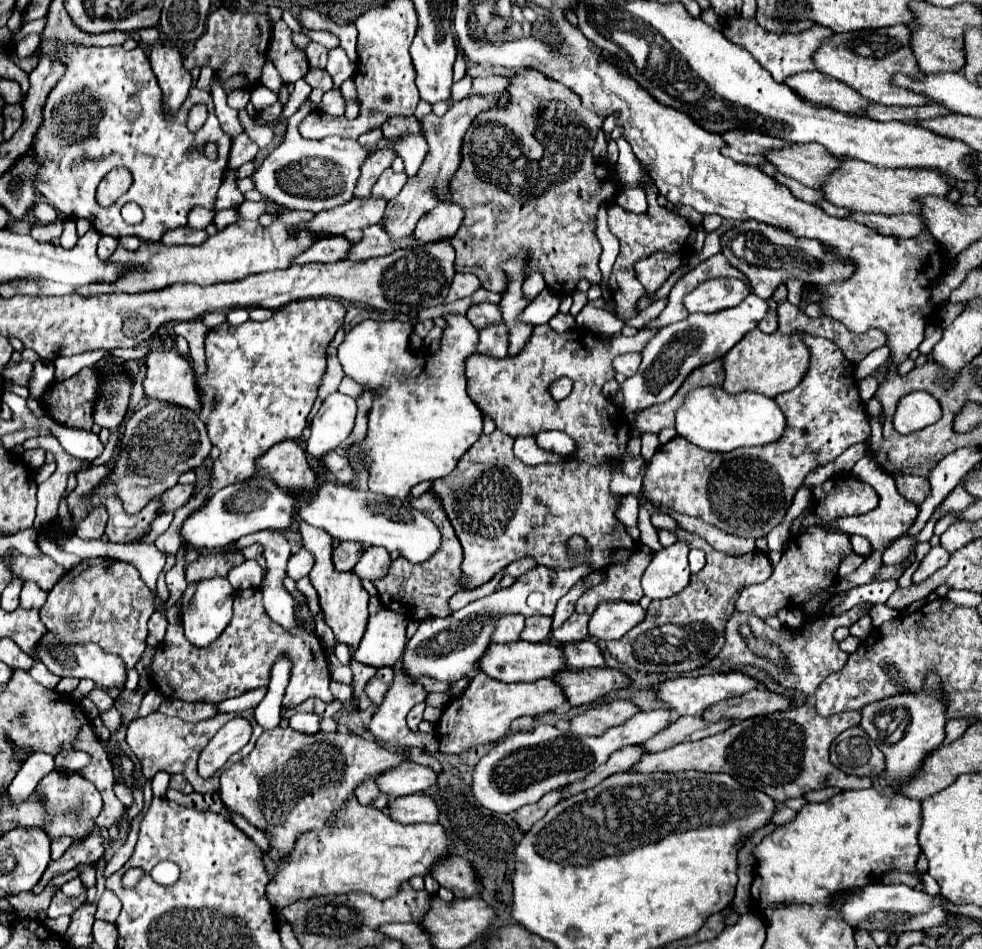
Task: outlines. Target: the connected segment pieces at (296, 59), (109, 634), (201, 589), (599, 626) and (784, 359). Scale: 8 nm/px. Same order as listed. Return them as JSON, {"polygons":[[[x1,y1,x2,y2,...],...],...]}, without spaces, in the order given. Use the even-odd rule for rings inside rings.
{"polygons":[[[279,20,271,30,267,58,273,60,279,76,285,84,293,84,309,72,309,60,307,60,305,52,301,52,293,46,291,30,283,20]],[[83,560,71,568,49,592,39,614,47,630,55,630,59,642,95,642,133,668,147,646,147,620,155,612,153,594,131,564,115,560,113,566,107,564,107,560]],[[209,578,209,580,201,580,197,584,197,590,189,602,187,612,183,612,183,628,185,628,185,638,195,644,195,646,209,646,215,638,219,638,219,634,227,628,227,624,231,622,233,616,233,588,229,586,221,586,219,578]],[[603,602,591,614,589,634,599,640,619,640,623,638,637,622,645,618,647,610,631,602]],[[759,328,751,330,723,358,725,366,723,390,729,394,759,392,763,396,775,398,783,392,793,390,805,378,809,368,809,358,811,358,809,348,797,334,781,334,779,330,773,334,765,334]]]}

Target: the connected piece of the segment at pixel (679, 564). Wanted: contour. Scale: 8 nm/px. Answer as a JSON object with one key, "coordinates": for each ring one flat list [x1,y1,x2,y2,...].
{"coordinates":[[683,542,655,552,643,572,643,592,653,600,679,594,687,586,687,554,689,546]]}

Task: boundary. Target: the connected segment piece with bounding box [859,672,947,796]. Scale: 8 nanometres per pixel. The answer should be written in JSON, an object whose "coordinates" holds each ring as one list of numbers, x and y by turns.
{"coordinates":[[935,672,925,674,925,686,917,692,905,692,897,694,893,698,883,698,881,702,871,702,869,706,861,708,861,722,859,726,869,734,869,738,879,746,879,750,885,754,887,768,883,772,881,780,881,794,893,796,895,788,899,782,905,782,909,774,913,776,919,768,921,762,925,760,927,754,931,754,945,738,945,710,947,710,947,700,945,700,945,690,941,686,941,678]]}

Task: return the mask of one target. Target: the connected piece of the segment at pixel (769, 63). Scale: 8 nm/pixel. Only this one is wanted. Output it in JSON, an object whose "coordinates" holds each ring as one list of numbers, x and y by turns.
{"coordinates":[[743,16,739,18,729,18,729,22,723,20,723,36,729,38,733,44,739,44,741,48,749,50,753,54,753,58,761,64,761,68,765,68,773,80,783,82,787,76,791,74,799,74,799,72,807,72,813,70,813,50,821,44,823,38,831,36,833,32,827,30,825,26,811,26,809,30,801,32,801,34,777,34,777,32,767,32,765,28,761,28,755,18,745,20]]}

